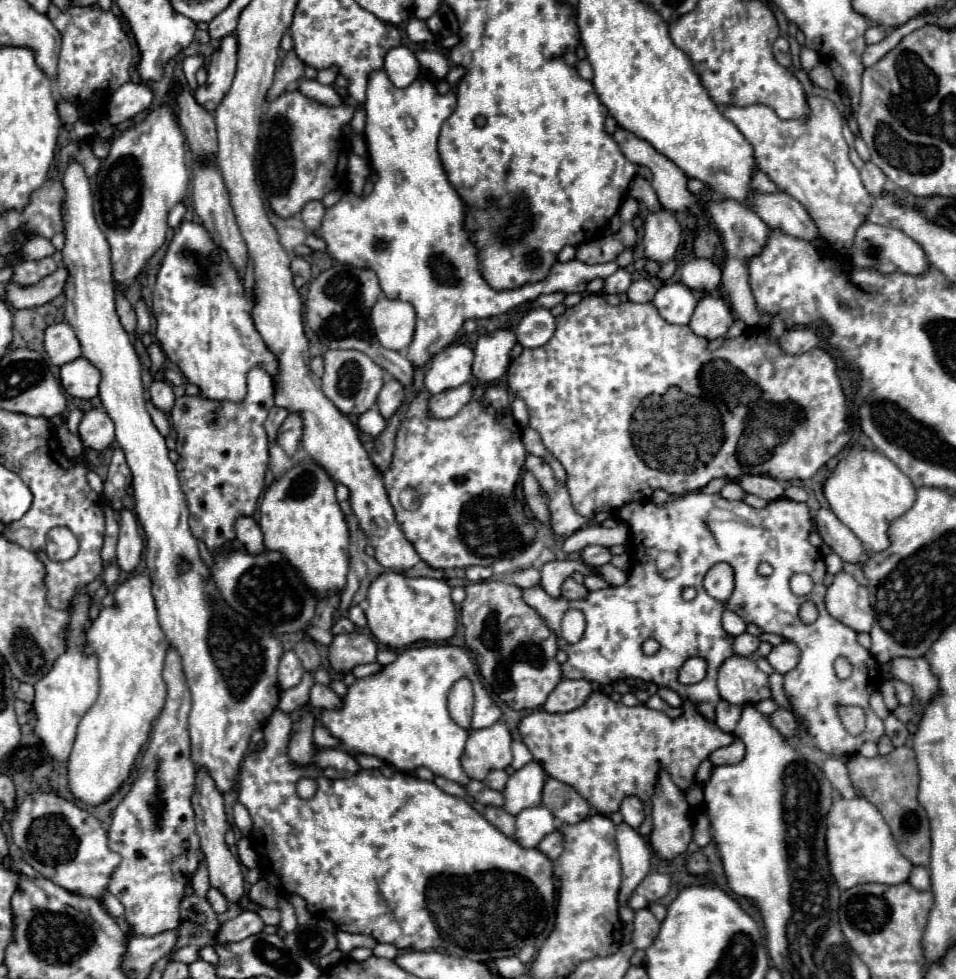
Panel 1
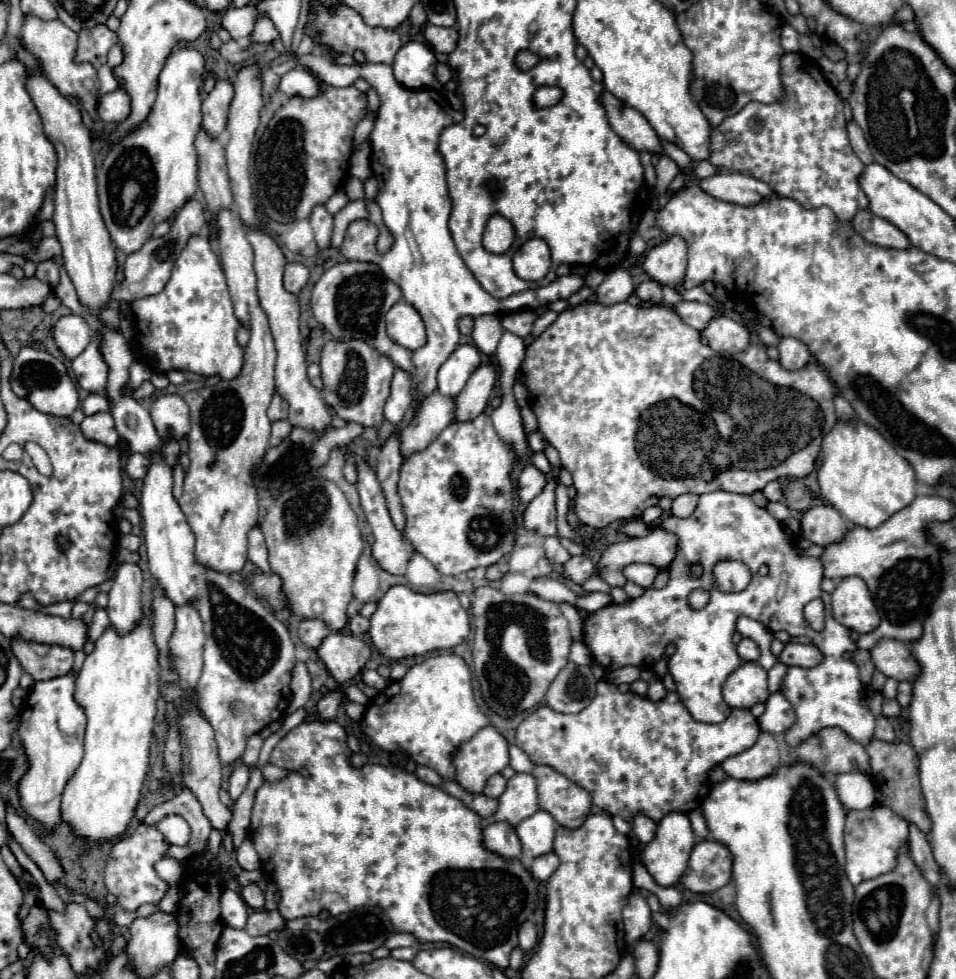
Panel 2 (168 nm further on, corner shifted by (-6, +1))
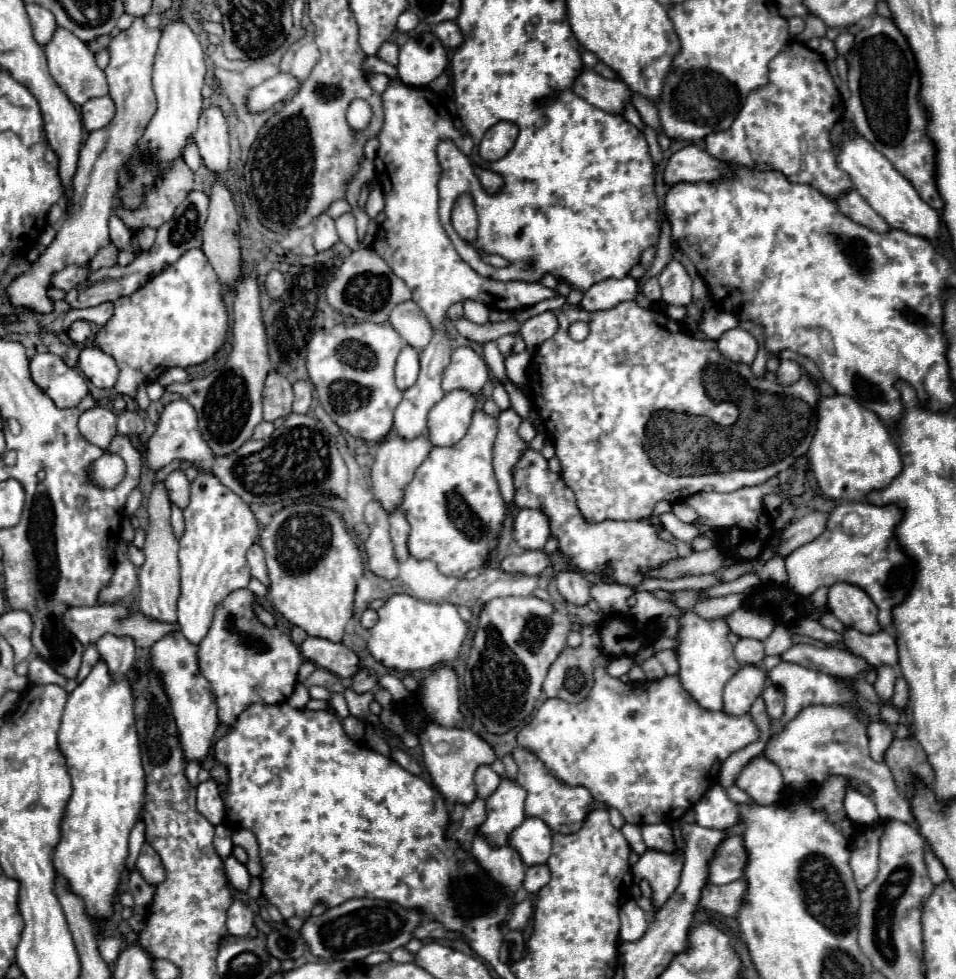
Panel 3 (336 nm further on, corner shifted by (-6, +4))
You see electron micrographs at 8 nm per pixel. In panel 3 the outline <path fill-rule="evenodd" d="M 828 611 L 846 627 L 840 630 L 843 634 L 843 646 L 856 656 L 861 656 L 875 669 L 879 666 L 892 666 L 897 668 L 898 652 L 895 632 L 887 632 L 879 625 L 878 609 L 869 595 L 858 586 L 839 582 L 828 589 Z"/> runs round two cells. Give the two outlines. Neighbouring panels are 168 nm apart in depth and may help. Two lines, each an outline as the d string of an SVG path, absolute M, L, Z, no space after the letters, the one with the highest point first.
M839 582L830 586L826 607L845 627L865 634L875 634L883 629L879 625L878 609L873 600L853 584Z
M846 627L840 630L840 633L843 634L842 643L845 649L856 656L861 656L875 669L879 666L897 668L898 652L895 632L882 629L875 634L865 634Z

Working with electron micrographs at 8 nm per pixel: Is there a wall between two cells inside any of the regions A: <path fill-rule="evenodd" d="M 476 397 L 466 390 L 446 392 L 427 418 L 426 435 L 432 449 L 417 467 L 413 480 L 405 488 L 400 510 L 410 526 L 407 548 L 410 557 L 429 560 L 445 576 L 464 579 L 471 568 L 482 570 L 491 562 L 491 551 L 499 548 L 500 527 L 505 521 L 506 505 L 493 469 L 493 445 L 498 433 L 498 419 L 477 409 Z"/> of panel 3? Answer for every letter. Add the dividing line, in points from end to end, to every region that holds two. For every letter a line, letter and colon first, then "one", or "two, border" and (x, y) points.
A: two, border (477, 409), (472, 414), (470, 424), (465, 433), (453, 445), (432, 447)

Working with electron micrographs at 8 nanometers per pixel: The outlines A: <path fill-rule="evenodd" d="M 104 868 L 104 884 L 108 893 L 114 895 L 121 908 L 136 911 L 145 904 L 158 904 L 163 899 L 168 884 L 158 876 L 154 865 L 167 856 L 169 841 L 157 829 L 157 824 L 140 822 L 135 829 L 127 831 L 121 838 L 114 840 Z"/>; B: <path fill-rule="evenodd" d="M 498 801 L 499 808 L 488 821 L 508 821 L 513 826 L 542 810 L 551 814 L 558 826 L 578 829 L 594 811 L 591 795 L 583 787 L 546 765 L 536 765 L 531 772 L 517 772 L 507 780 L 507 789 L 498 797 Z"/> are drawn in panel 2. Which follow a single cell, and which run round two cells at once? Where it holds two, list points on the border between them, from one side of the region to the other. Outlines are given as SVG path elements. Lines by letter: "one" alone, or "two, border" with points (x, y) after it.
A: one
B: two, border (529, 772), (536, 781), (539, 809)

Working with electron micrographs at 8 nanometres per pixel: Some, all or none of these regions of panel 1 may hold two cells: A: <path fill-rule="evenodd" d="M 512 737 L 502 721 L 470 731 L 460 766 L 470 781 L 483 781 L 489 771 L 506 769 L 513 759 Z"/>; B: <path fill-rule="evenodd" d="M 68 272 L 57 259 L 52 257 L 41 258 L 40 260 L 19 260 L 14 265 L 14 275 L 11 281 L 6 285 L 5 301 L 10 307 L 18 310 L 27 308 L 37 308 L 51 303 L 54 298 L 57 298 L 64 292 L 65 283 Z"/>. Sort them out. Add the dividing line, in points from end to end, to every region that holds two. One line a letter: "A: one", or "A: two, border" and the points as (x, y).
A: one
B: two, border (59, 263), (52, 273), (31, 285), (22, 285), (11, 279)

